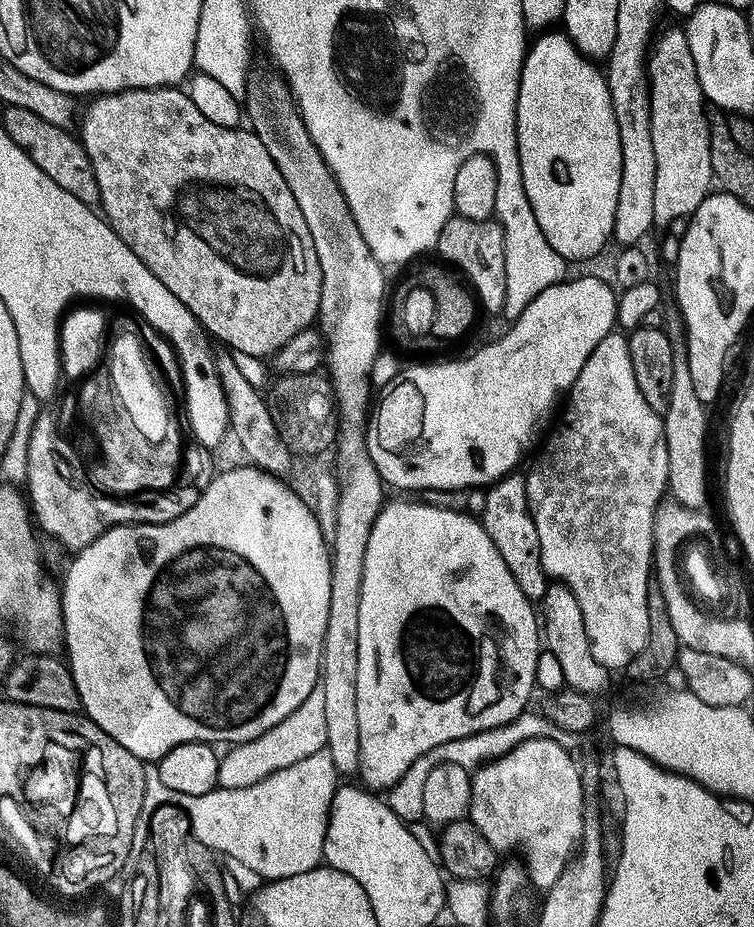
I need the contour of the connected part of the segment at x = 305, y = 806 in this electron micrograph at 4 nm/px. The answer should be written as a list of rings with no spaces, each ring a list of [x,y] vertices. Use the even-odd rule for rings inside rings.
[[[323,750],[300,762],[294,762],[294,766],[286,766],[285,769],[262,778],[262,782],[254,782],[254,786],[242,786],[238,790],[217,786],[201,796],[187,796],[170,790],[170,786],[162,786],[162,778],[155,767],[148,766],[144,769],[146,798],[142,798],[142,813],[145,817],[150,816],[157,809],[156,804],[161,804],[161,801],[180,801],[180,806],[184,804],[183,810],[189,815],[191,835],[195,839],[201,840],[217,854],[238,858],[243,865],[256,870],[265,881],[281,880],[302,874],[321,863],[333,793],[333,789],[328,788],[328,772],[330,773],[330,761],[327,751]]]

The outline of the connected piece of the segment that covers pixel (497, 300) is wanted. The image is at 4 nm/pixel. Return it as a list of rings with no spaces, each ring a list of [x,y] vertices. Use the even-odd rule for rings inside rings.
[[[454,214],[448,219],[446,226],[442,226],[442,234],[438,234],[436,239],[435,251],[440,252],[442,259],[449,260],[444,262],[451,265],[457,273],[464,272],[463,279],[470,285],[483,311],[485,308],[488,312],[503,313],[508,293],[508,279],[506,278],[506,242],[500,223],[495,219],[474,222],[470,218],[462,218]]]

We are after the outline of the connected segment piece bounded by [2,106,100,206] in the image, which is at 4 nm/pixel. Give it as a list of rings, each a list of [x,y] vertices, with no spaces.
[[[22,106],[5,107],[3,111],[2,126],[6,134],[10,134],[12,141],[28,155],[34,166],[38,166],[38,170],[42,170],[42,174],[46,174],[46,178],[58,182],[58,186],[62,186],[66,194],[74,194],[74,198],[78,198],[83,204],[92,206],[99,201],[100,191],[90,158],[84,145],[69,129],[53,126],[51,122],[38,118],[38,114],[22,110]]]

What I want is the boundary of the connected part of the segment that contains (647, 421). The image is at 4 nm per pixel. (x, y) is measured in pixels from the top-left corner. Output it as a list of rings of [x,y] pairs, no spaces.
[[[613,330],[613,331],[610,331],[610,332],[608,332],[608,333],[607,333],[607,334],[606,334],[606,338],[602,338],[602,342],[598,342],[598,346],[594,346],[594,350],[593,350],[593,351],[592,351],[592,353],[591,353],[591,354],[590,354],[590,358],[586,358],[586,366],[582,366],[582,370],[581,370],[581,371],[580,371],[580,373],[579,373],[579,374],[578,374],[578,378],[577,378],[577,379],[576,379],[576,380],[575,380],[575,381],[574,381],[574,382],[573,382],[573,384],[572,384],[572,387],[571,387],[571,388],[569,388],[569,389],[568,389],[568,391],[567,391],[567,393],[566,393],[566,401],[567,401],[567,400],[568,400],[568,405],[566,405],[566,406],[565,406],[565,408],[564,408],[564,417],[562,417],[562,418],[561,418],[561,420],[560,420],[560,428],[556,428],[556,429],[554,429],[554,430],[553,430],[553,432],[552,432],[552,437],[550,437],[550,438],[549,438],[549,440],[548,440],[548,441],[546,441],[546,442],[545,442],[545,444],[544,444],[544,449],[542,449],[542,450],[541,450],[541,452],[540,452],[540,460],[536,460],[536,461],[534,461],[534,462],[533,462],[533,464],[532,464],[532,469],[530,469],[530,470],[529,470],[529,472],[526,472],[526,477],[525,477],[525,479],[524,479],[524,480],[525,480],[525,482],[526,482],[526,498],[527,498],[527,499],[528,499],[528,509],[529,509],[529,510],[530,510],[530,514],[531,514],[531,515],[532,515],[532,517],[533,517],[533,518],[534,518],[534,527],[535,527],[535,529],[537,529],[537,530],[538,530],[538,546],[539,546],[539,547],[540,547],[540,553],[541,553],[541,554],[542,554],[542,566],[543,566],[543,567],[544,567],[544,572],[545,572],[545,573],[546,573],[546,574],[547,574],[547,575],[548,575],[548,577],[550,577],[550,578],[551,578],[551,579],[552,579],[552,580],[553,580],[553,581],[556,581],[556,582],[559,582],[559,583],[562,583],[562,584],[565,584],[565,586],[566,586],[566,587],[567,587],[567,588],[568,588],[568,589],[569,589],[569,590],[570,590],[570,591],[571,591],[571,592],[572,592],[572,593],[573,593],[573,594],[574,594],[574,598],[578,598],[578,606],[582,606],[582,622],[583,622],[583,623],[584,623],[584,625],[585,625],[585,626],[586,626],[586,638],[588,638],[588,639],[589,639],[589,640],[590,640],[590,650],[591,650],[591,651],[592,651],[592,653],[593,653],[593,654],[594,654],[594,658],[598,658],[598,662],[602,662],[602,666],[606,666],[606,667],[607,667],[607,668],[608,668],[608,669],[610,669],[610,670],[616,670],[616,668],[620,668],[620,670],[624,670],[624,669],[627,669],[627,667],[628,667],[628,664],[629,664],[629,662],[630,662],[630,661],[632,661],[632,659],[634,659],[634,657],[636,657],[636,655],[637,655],[637,654],[638,654],[638,650],[642,650],[642,646],[646,646],[646,638],[647,638],[647,637],[648,637],[648,635],[649,635],[649,634],[650,634],[650,614],[649,614],[649,613],[648,613],[648,602],[649,602],[649,599],[650,599],[650,593],[648,593],[648,584],[649,584],[649,588],[650,588],[650,581],[651,581],[651,580],[652,580],[652,579],[653,579],[653,576],[654,576],[654,565],[653,565],[653,563],[652,563],[652,526],[653,526],[653,524],[654,524],[654,522],[655,522],[655,521],[656,521],[656,509],[657,509],[657,508],[659,508],[659,507],[660,507],[660,505],[661,505],[661,503],[662,503],[662,501],[663,501],[663,500],[664,500],[664,499],[665,499],[665,496],[666,496],[666,489],[667,489],[667,487],[668,487],[668,455],[667,455],[667,454],[666,454],[666,438],[665,438],[665,437],[664,437],[664,426],[663,426],[663,423],[662,423],[662,416],[661,416],[661,413],[658,413],[658,412],[655,412],[655,411],[654,411],[654,410],[650,410],[650,406],[646,406],[646,398],[642,398],[642,390],[638,390],[638,382],[634,382],[634,366],[630,366],[630,346],[629,346],[629,345],[628,345],[628,338],[627,338],[627,335],[625,335],[625,333],[624,333],[624,332],[623,332],[623,331],[620,331],[620,330]]]

